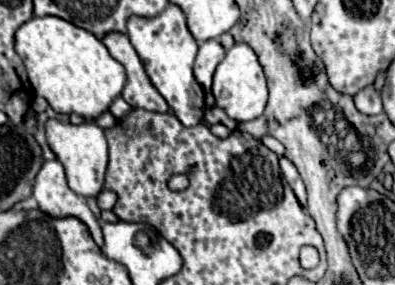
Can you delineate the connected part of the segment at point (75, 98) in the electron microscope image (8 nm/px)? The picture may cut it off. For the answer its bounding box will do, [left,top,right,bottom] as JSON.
[16,16,126,122]

